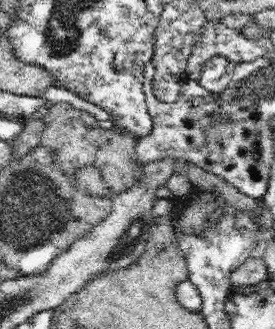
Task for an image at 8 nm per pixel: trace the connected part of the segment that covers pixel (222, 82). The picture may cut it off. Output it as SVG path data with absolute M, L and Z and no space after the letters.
M216 55L206 61L201 68L198 84L211 94L218 94L227 89L233 79L236 65L227 58Z

